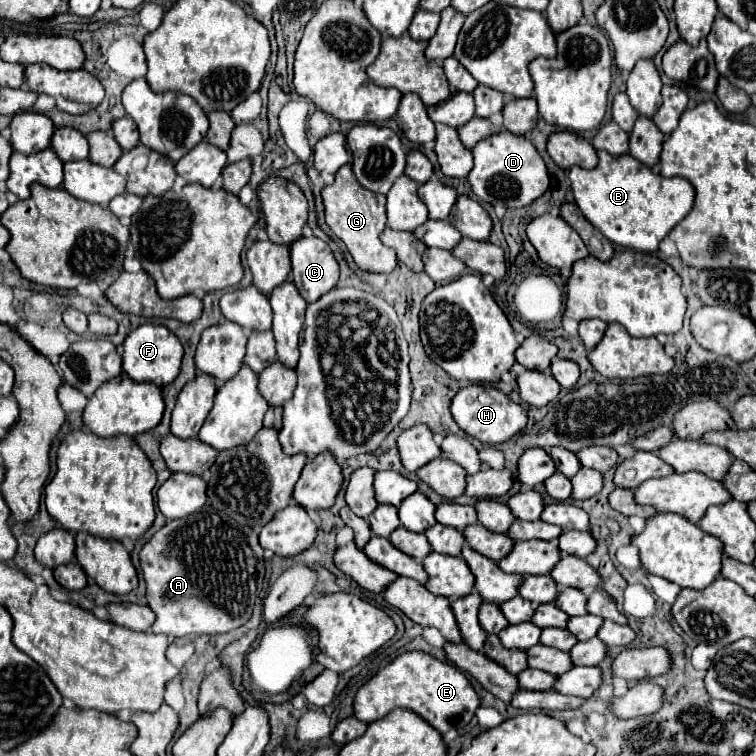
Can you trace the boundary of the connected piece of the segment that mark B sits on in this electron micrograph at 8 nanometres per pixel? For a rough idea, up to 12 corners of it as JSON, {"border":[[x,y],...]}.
{"border":[[634,156],[570,168],[580,212],[614,244],[656,252],[694,186]]}

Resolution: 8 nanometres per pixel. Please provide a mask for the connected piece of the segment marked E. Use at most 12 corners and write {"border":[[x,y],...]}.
{"border":[[414,650],[358,690],[370,724],[410,708],[442,732],[480,698],[460,668]]}

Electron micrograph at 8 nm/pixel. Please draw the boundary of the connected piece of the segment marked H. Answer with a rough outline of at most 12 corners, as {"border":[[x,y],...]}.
{"border":[[484,384],[460,390],[450,412],[468,436],[500,444],[526,410]]}

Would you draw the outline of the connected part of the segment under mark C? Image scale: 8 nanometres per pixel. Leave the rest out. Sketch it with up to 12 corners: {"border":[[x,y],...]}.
{"border":[[302,236],[290,246],[292,280],[306,302],[338,282],[328,244]]}

